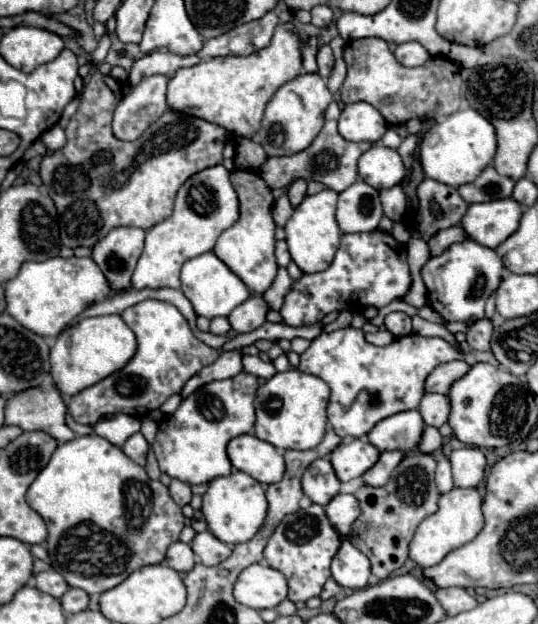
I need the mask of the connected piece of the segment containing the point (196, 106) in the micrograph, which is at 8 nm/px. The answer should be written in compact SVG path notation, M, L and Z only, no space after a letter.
M279 24L271 44L249 56L227 56L201 60L195 66L179 68L167 84L167 106L173 112L197 116L225 128L233 136L247 136L261 128L261 118L273 94L301 72L299 36L289 24Z

